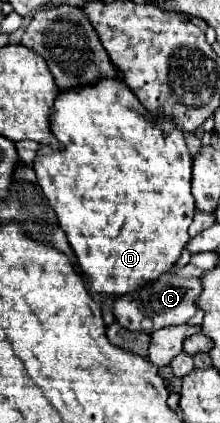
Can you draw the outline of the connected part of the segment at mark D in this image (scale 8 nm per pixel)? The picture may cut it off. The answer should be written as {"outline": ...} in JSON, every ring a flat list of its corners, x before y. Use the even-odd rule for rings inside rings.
{"outline":[[115,76,95,82,95,86,83,86,83,90,59,92,51,110,49,128,63,144,63,150,41,146,33,170,77,254,81,270,89,280,89,290,121,296,145,284,147,276,159,278,171,270,189,242,187,228,195,214,191,194,193,158,181,130,175,130,171,118,149,114,123,78]]}

